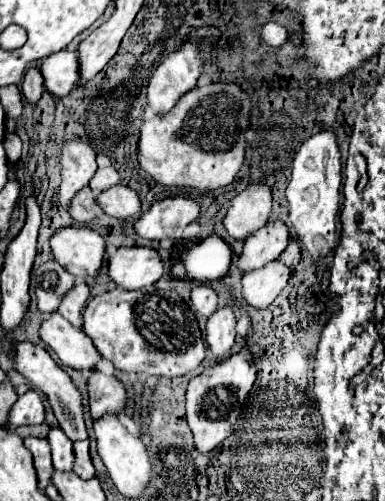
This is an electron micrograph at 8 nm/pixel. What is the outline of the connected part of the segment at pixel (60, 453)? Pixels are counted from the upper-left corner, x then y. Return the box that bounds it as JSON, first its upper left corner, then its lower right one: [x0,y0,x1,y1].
[46,426,74,470]

